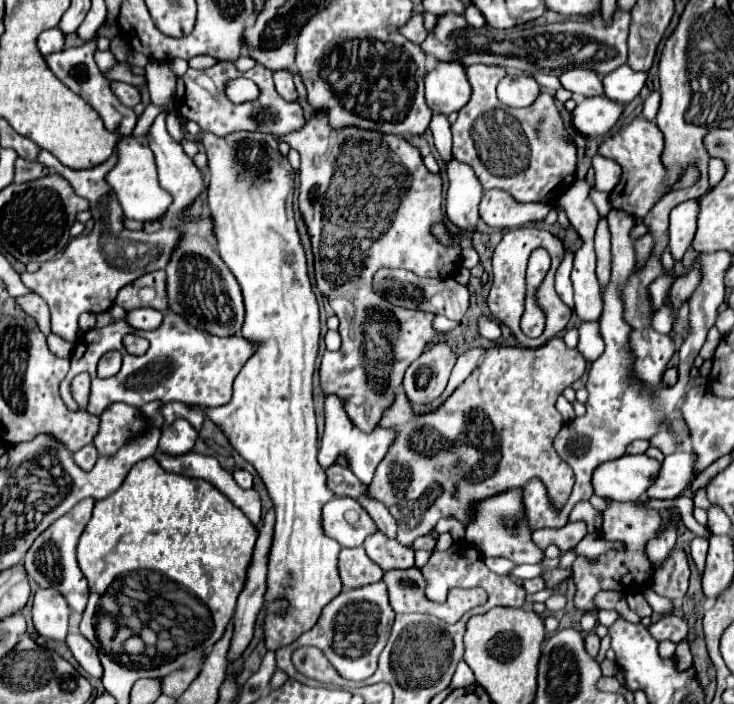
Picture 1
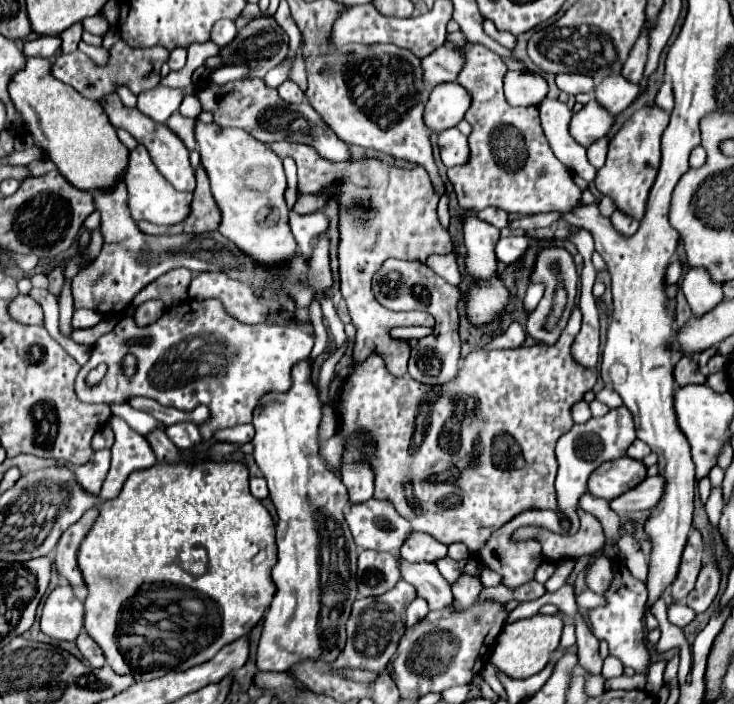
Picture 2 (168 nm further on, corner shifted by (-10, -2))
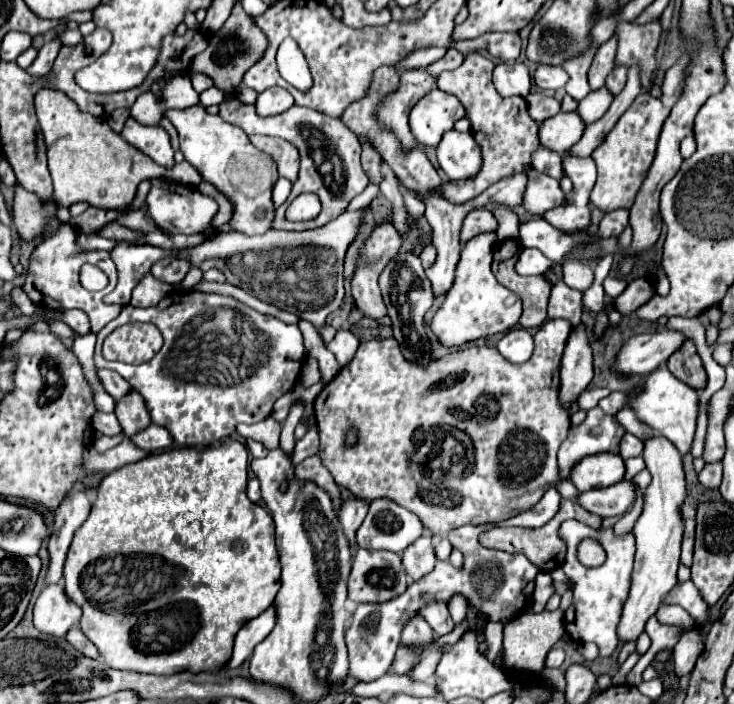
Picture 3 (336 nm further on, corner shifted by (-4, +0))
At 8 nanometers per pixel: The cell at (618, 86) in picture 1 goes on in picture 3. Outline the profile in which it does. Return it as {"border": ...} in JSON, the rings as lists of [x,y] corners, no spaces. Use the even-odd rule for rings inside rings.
{"border":[[[598,89],[598,91],[592,91],[588,97],[584,97],[580,103],[578,103],[578,109],[576,113],[580,115],[580,119],[590,125],[594,121],[598,121],[606,109],[610,107],[612,103],[612,97],[608,95],[608,89]]]}

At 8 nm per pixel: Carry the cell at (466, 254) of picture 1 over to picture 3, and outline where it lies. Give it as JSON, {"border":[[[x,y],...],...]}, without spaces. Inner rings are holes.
{"border":[[[578,325],[566,341],[562,367],[560,367],[560,377],[562,377],[560,403],[564,403],[564,409],[570,415],[574,415],[580,409],[578,397],[592,381],[592,375],[594,375],[594,371],[592,371],[590,339],[588,339],[584,327]]]}

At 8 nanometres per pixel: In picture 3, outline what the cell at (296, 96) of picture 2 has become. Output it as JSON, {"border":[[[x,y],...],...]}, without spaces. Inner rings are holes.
{"border":[[[270,87],[268,91],[260,93],[256,99],[256,113],[258,115],[278,115],[284,113],[294,105],[292,95],[282,87]]]}

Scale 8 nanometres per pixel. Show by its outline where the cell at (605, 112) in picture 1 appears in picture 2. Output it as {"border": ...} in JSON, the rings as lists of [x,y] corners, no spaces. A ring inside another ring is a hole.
{"border":[[[590,99],[582,111],[574,113],[570,121],[570,135],[582,145],[590,147],[596,139],[606,137],[614,125],[614,115],[598,101]]]}

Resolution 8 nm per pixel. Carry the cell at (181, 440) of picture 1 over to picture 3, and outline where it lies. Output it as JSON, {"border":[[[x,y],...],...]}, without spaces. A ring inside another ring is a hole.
{"border":[[[154,423],[142,429],[140,433],[132,435],[130,441],[142,451],[158,451],[172,445],[172,437],[168,435],[168,431],[164,431],[164,427],[158,427]]]}

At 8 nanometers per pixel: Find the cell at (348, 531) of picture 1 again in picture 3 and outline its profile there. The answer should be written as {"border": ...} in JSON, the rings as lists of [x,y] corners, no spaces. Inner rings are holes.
{"border":[[[376,499],[370,503],[368,515],[360,525],[358,547],[386,549],[400,555],[422,533],[424,527],[414,513],[388,499]]]}

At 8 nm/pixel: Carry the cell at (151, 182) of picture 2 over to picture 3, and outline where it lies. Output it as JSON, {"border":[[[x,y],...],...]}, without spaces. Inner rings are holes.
{"border":[[[154,179],[152,181],[152,189],[146,197],[148,201],[148,211],[152,215],[152,219],[156,221],[156,225],[166,231],[166,233],[182,233],[182,235],[198,235],[202,231],[206,231],[218,211],[218,203],[200,193],[198,187],[188,187],[170,179]]]}

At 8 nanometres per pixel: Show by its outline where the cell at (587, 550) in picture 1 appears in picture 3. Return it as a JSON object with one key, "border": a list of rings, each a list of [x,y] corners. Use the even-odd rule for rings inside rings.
{"border":[[[666,367],[652,371],[644,379],[640,393],[630,395],[624,391],[614,391],[608,397],[604,397],[598,405],[608,415],[616,415],[622,407],[630,407],[638,415],[638,421],[642,421],[644,425],[652,427],[656,433],[666,437],[682,455],[688,453],[692,447],[692,439],[694,439],[694,431],[696,431],[698,393],[692,387],[688,387],[686,383],[682,383],[680,379],[676,379]]]}

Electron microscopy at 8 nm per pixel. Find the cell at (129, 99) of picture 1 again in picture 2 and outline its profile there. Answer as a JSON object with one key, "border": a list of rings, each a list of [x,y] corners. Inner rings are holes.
{"border":[[[154,87],[150,91],[142,91],[138,95],[138,109],[150,119],[164,123],[172,113],[178,111],[182,97],[194,93],[194,87],[188,89],[170,89],[170,87]]]}

